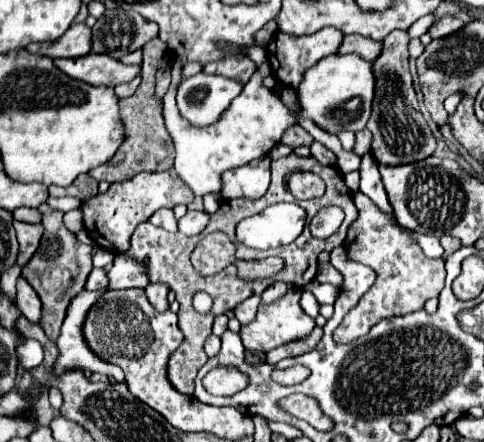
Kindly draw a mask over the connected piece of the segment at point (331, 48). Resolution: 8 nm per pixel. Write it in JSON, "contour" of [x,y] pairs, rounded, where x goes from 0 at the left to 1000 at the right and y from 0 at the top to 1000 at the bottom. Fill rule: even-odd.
{"contour":[[[671,61],[630,84],[597,84],[576,75],[568,124],[581,158],[568,161],[568,174],[587,195],[610,201],[634,156],[643,156],[667,129],[696,120],[709,81],[692,61]]]}

